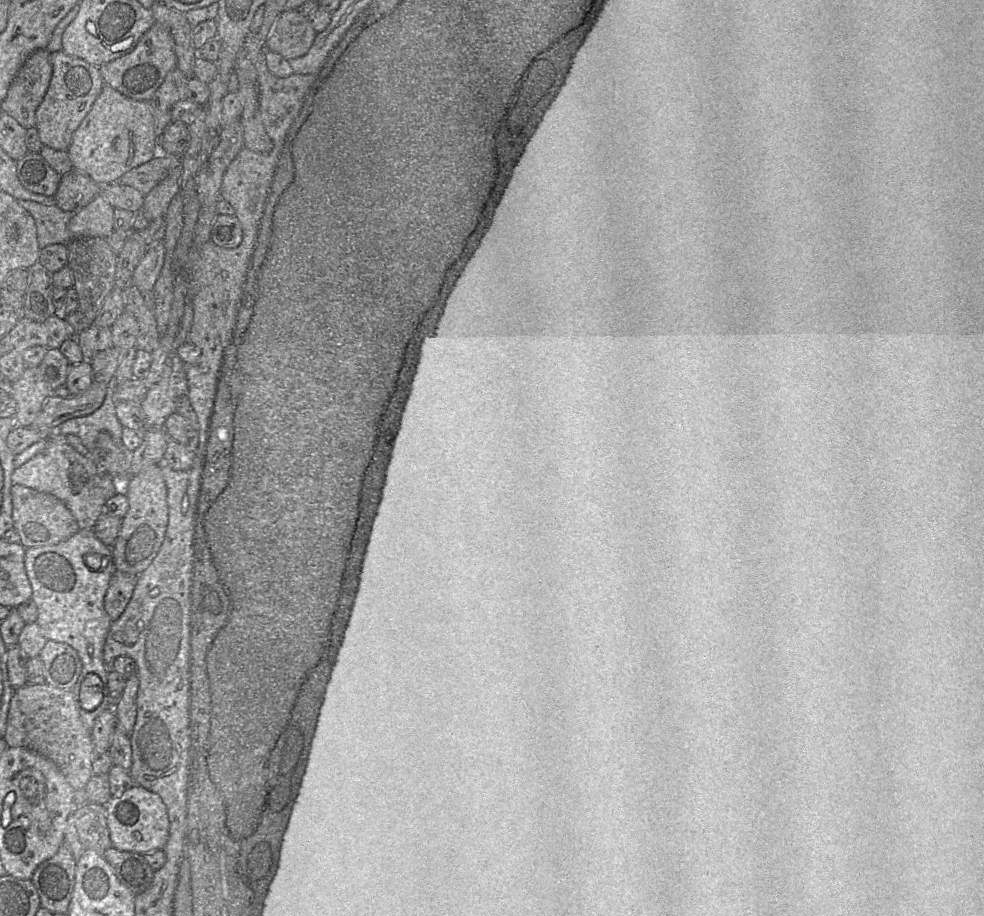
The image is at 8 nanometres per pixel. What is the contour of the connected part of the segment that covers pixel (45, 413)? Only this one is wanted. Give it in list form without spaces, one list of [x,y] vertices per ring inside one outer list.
[[[93,383],[87,391],[80,395],[70,397],[50,395],[29,427],[57,427],[70,419],[88,416],[101,407],[111,394],[111,387]]]

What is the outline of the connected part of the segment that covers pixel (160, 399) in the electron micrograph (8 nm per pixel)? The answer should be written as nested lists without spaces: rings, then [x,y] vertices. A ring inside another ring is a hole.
[[[174,353],[165,366],[162,380],[147,391],[140,403],[145,430],[162,428],[165,420],[176,411],[178,399],[187,396],[186,366]]]

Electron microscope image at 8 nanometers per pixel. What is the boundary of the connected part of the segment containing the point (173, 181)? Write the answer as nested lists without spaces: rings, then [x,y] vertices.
[[[181,162],[144,197],[141,211],[153,221],[164,217],[171,200],[180,192]]]

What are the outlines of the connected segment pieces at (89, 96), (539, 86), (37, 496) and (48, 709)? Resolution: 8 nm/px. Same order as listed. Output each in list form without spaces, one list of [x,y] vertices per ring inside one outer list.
[[[62,50],[50,53],[52,75],[43,101],[36,110],[36,125],[44,146],[67,150],[73,133],[90,111],[104,86],[99,67],[85,60],[70,56]]]
[[[582,19],[577,25],[561,35],[547,49],[542,51],[530,63],[522,76],[509,104],[507,112],[498,126],[494,139],[495,174],[488,197],[482,209],[478,222],[468,236],[463,250],[455,262],[446,270],[435,305],[432,307],[443,308],[446,297],[461,274],[466,263],[473,255],[485,233],[489,230],[495,209],[507,187],[513,170],[522,156],[525,146],[534,133],[543,114],[553,101],[571,66],[572,59],[584,41],[595,20]]]
[[[13,484],[11,495],[13,529],[19,534],[20,543],[25,548],[55,545],[69,539],[80,530],[70,510],[52,494]]]
[[[26,684],[10,701],[3,739],[8,747],[22,747],[53,761],[75,790],[84,790],[93,776],[93,745],[90,730],[83,724],[72,690],[48,684]]]

